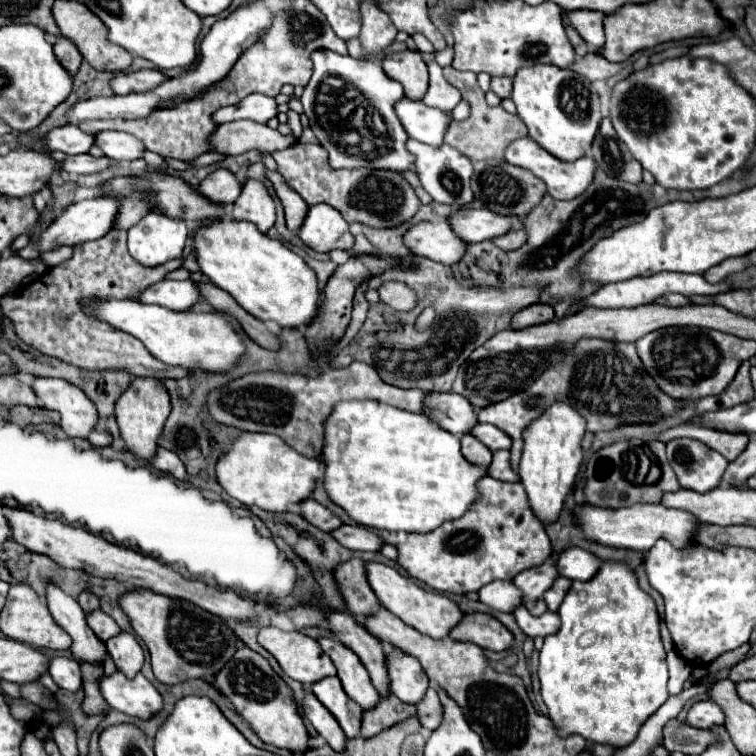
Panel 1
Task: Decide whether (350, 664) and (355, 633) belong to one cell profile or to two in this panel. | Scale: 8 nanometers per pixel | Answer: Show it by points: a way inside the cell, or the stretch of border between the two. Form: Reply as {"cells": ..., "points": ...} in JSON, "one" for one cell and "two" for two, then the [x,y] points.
{"cells":"two","points":[[335,638],[357,654],[361,664],[369,672],[373,686],[382,697]]}

